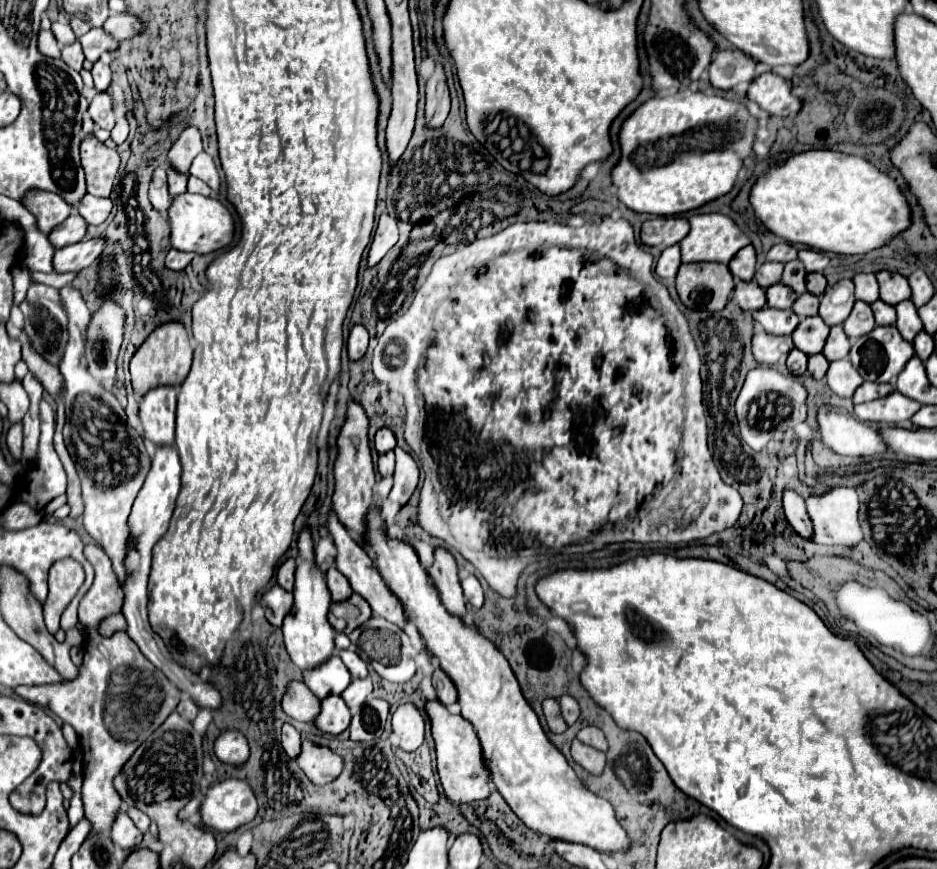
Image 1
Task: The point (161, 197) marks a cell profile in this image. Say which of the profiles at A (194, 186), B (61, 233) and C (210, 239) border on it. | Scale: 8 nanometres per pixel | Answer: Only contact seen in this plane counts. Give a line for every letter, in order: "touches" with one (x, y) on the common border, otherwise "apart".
A: apart
B: apart
C: touches (169, 207)

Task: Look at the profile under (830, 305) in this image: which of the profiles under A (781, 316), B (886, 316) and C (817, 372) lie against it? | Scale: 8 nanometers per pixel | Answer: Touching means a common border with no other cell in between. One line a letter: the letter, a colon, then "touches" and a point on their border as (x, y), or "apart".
A: apart
B: apart
C: apart

